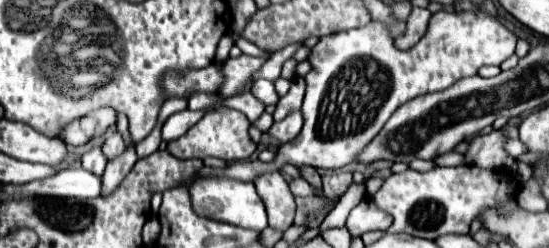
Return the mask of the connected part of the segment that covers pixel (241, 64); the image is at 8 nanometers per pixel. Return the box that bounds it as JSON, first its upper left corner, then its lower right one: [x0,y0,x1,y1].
[219,56,267,98]

